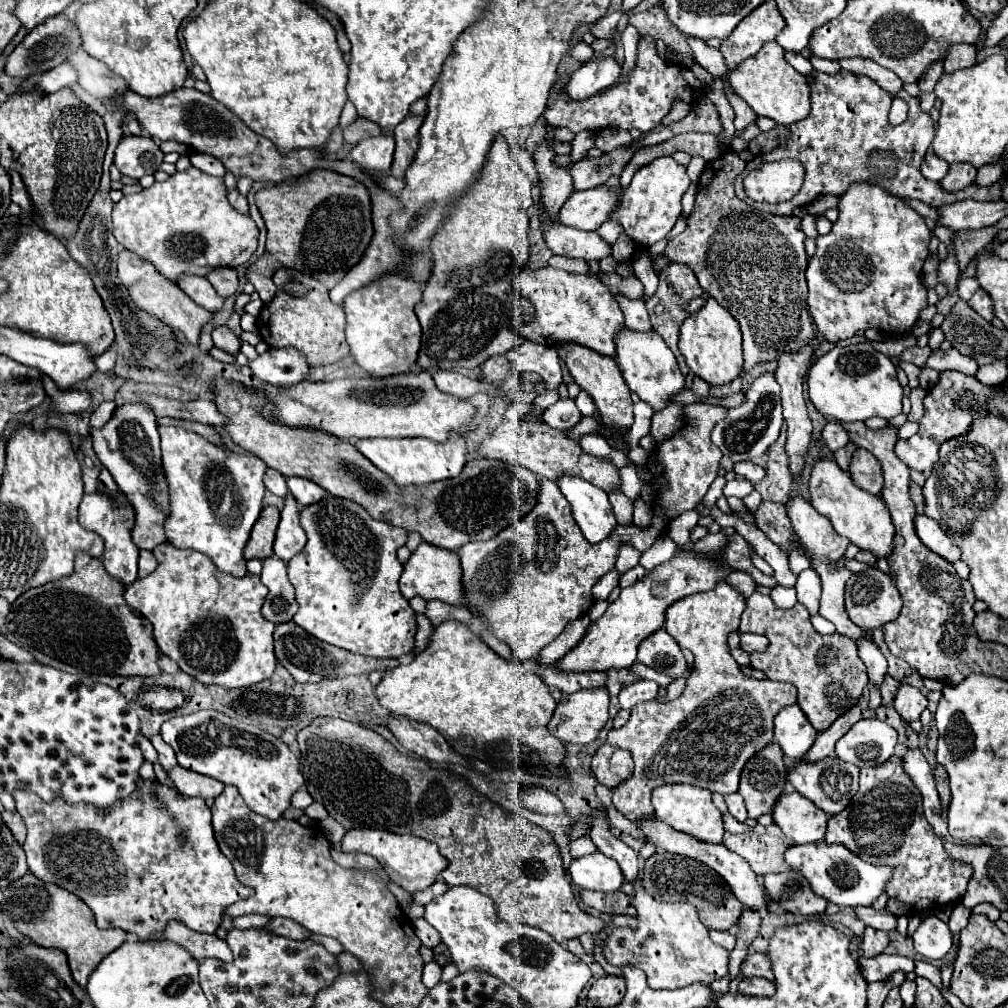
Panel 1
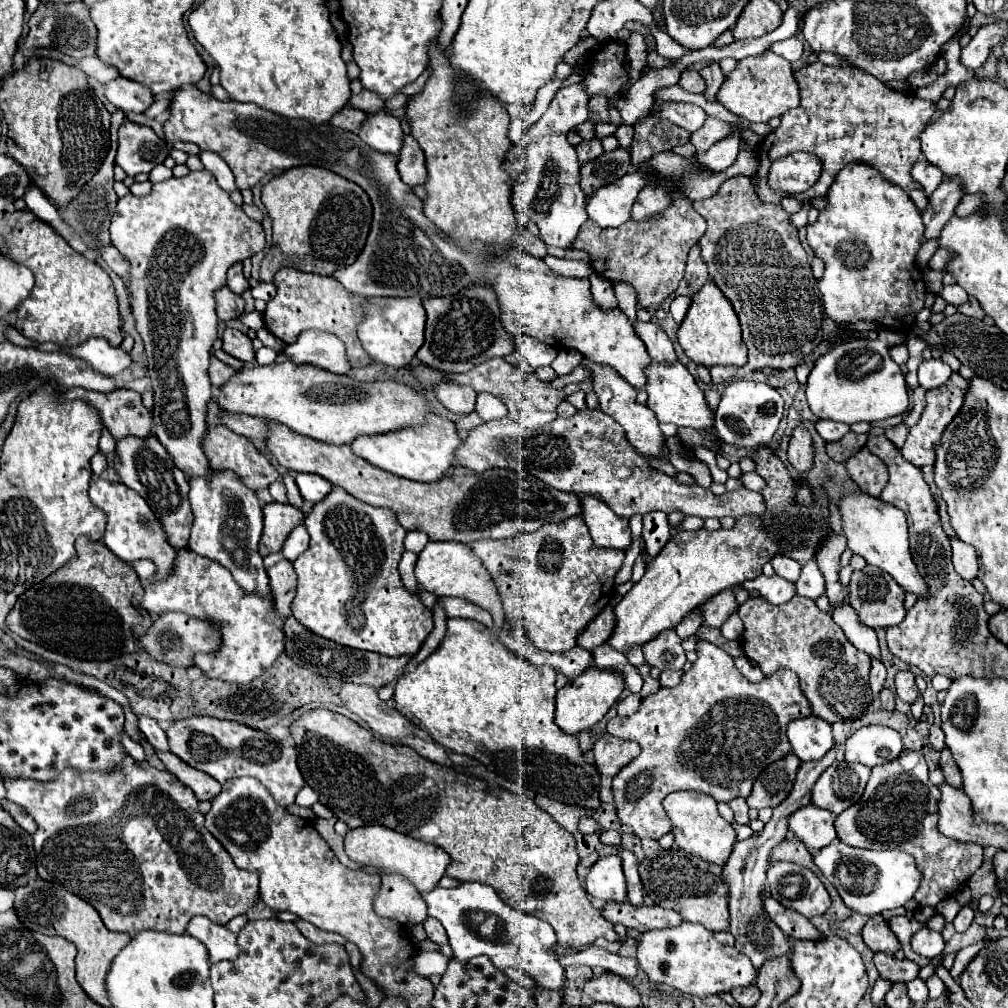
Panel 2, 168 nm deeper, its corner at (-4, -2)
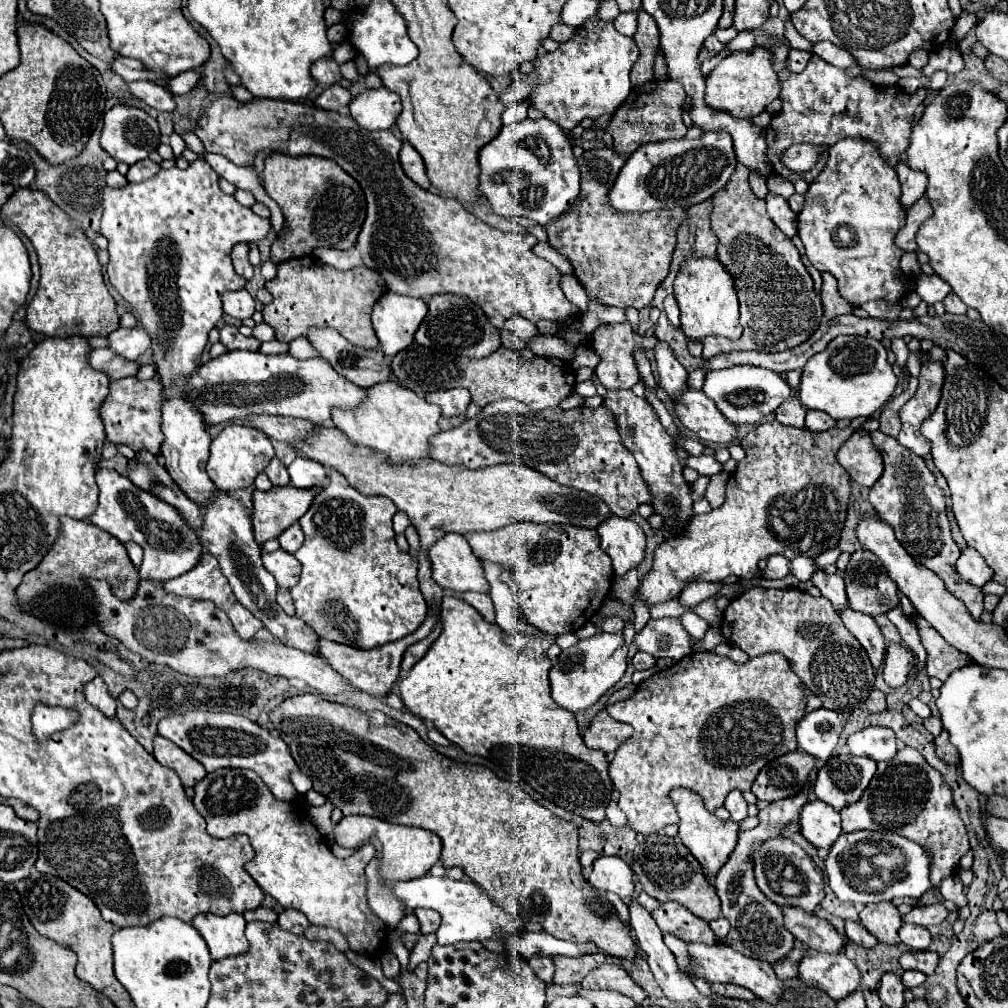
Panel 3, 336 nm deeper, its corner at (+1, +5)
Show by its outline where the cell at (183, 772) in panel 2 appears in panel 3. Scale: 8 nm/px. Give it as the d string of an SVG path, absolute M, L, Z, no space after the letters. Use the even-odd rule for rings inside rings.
M161 735L155 737L153 757L155 757L161 765L173 769L173 771L179 775L179 779L181 779L181 783L183 783L185 787L195 787L195 785L205 777L205 773L207 773L205 767L203 767L197 759L193 759L189 753L185 753L185 751L183 751L181 747L177 747L173 741L163 739Z

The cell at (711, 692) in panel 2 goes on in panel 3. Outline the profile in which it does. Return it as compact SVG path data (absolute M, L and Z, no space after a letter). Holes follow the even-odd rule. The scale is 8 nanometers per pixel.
M711 651L691 653L689 657L683 657L671 667L655 673L643 681L629 699L607 707L613 719L633 727L633 735L629 741L619 745L609 765L611 781L621 793L619 809L627 815L627 825L637 833L653 835L663 827L677 823L677 809L669 797L675 787L699 793L705 809L715 813L715 809L723 807L729 791L749 791L763 765L797 749L797 723L819 707L821 699L805 689L781 653L751 657L741 665Z

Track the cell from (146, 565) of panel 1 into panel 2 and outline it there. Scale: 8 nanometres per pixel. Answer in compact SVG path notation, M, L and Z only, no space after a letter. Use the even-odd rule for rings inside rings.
M140 560L140 562L134 562L134 570L140 576L140 580L146 582L146 580L152 578L152 574L154 574L156 568L154 568L154 564L150 560Z

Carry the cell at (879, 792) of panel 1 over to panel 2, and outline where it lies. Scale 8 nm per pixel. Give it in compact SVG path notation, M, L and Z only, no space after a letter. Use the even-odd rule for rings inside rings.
M904 750L896 760L874 766L862 798L836 818L836 834L848 846L900 850L914 856L922 872L920 888L914 894L920 906L936 906L948 898L956 888L964 886L982 864L982 846L962 844L938 832L938 798L940 792L928 780L928 766L922 752Z

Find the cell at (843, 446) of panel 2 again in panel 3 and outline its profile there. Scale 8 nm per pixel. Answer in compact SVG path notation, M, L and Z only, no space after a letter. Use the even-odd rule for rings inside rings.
M789 397L787 401L783 401L777 407L775 419L785 425L795 425L795 427L807 429L805 427L805 413L807 413L807 409L801 405L801 401L797 397Z

